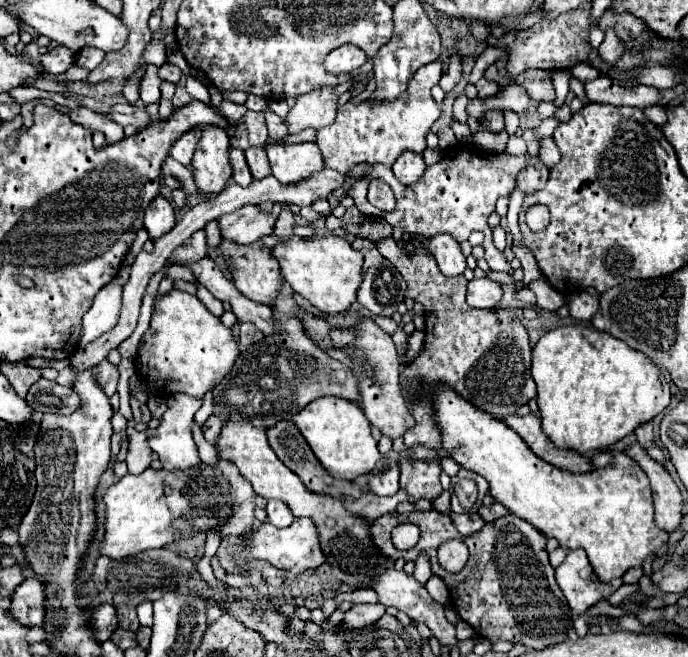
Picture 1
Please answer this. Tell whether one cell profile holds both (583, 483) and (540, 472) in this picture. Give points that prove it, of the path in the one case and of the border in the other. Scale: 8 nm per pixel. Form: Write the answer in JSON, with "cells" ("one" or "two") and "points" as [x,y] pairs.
{"cells":"one","points":[[579,478],[561,495]]}

